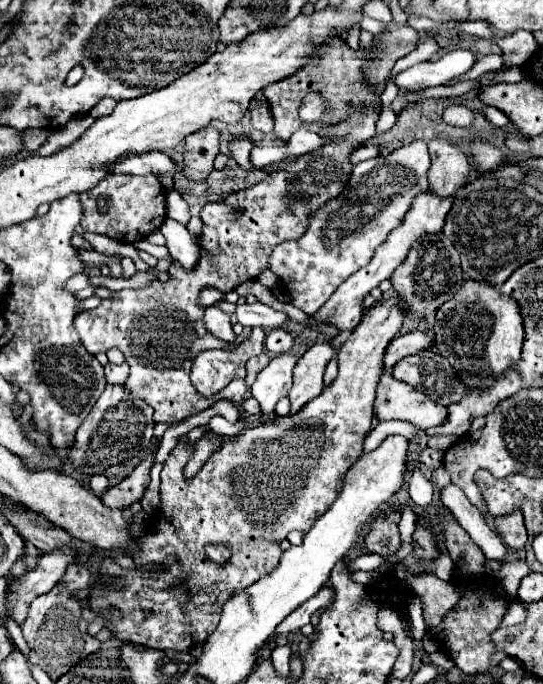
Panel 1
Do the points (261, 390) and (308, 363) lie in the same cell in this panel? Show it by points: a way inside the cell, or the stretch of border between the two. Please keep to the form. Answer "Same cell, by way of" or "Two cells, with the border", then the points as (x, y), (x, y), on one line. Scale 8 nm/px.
Two cells, with the border (288, 396), (294, 384), (293, 370), (297, 365), (298, 357)

